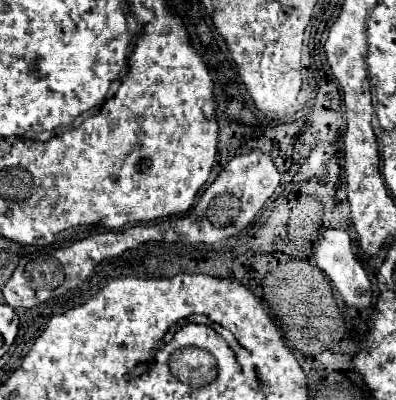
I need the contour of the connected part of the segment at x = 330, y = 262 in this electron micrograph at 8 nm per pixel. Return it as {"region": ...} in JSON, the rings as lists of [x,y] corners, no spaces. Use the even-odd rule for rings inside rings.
{"region":[[[325,228],[315,244],[315,260],[317,266],[333,280],[333,284],[337,286],[341,298],[355,308],[369,308],[371,306],[371,282],[367,272],[363,270],[363,266],[359,264],[353,246],[351,246],[351,238],[345,230],[333,230],[333,228]]]}

